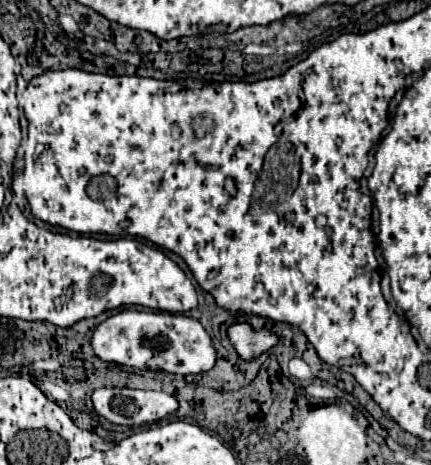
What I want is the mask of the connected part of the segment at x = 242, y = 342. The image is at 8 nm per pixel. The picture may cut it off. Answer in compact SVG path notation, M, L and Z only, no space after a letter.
M237 322L235 326L229 328L229 340L243 360L251 360L253 356L259 356L261 352L265 352L277 344L275 334L271 334L269 330L257 332L245 322Z

